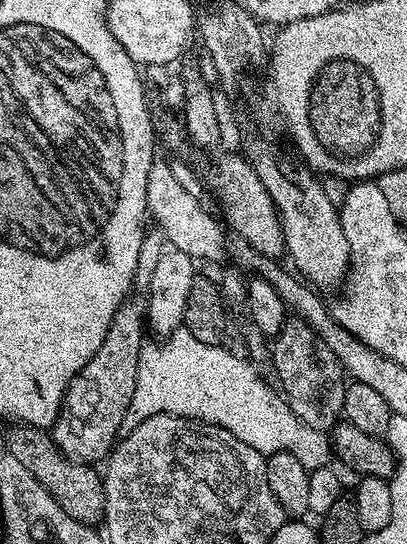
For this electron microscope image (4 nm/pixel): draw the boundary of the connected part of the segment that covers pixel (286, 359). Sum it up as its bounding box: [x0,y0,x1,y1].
[269,319,347,432]

